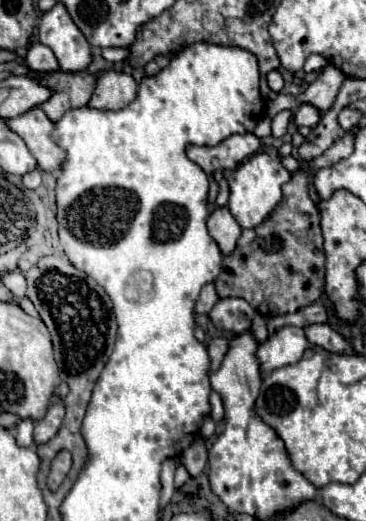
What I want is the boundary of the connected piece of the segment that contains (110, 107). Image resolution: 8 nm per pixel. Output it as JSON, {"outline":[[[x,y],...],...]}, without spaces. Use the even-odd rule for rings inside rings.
{"outline":[[[107,71],[99,77],[89,107],[101,111],[119,111],[127,107],[137,95],[137,83],[131,75]]]}

